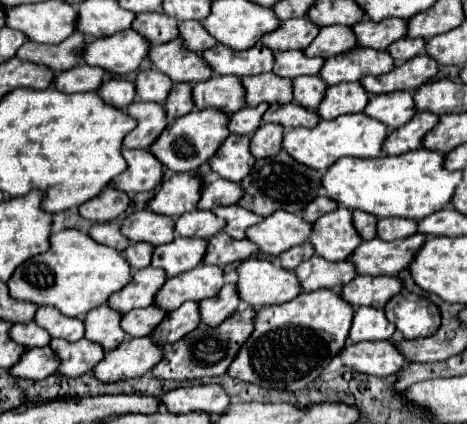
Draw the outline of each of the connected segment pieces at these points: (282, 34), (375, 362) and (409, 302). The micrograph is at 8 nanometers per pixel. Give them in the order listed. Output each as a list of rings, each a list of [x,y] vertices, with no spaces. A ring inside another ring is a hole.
[[[292,18],[284,20],[280,28],[266,32],[260,38],[260,44],[270,48],[272,52],[278,50],[304,50],[318,34],[316,24],[312,24],[306,18]]]
[[[390,340],[358,342],[358,344],[348,342],[338,356],[344,366],[362,374],[372,374],[372,376],[390,376],[406,364],[404,356],[396,352]]]
[[[396,294],[384,308],[386,318],[404,334],[404,338],[414,340],[422,336],[432,336],[440,328],[440,310],[428,298],[416,294]]]

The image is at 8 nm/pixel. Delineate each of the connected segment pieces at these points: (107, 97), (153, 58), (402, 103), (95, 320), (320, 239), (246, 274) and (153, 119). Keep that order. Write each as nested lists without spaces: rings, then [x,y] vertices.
[[[112,78],[112,80],[104,82],[104,84],[98,88],[98,96],[100,96],[106,104],[124,110],[124,108],[134,100],[134,84],[128,82],[128,80]]]
[[[180,40],[152,46],[148,50],[148,60],[160,72],[164,72],[172,82],[196,84],[196,82],[208,80],[212,76],[212,70],[208,70],[208,64],[204,64],[204,60],[200,60],[200,54],[184,52],[184,48],[180,48]]]
[[[390,92],[372,96],[362,112],[374,120],[380,120],[386,128],[396,130],[404,126],[410,116],[414,116],[416,108],[410,92]]]
[[[102,304],[94,310],[90,310],[84,318],[84,338],[100,344],[104,352],[110,352],[124,340],[124,330],[120,328],[120,314],[108,308],[108,304]]]
[[[340,206],[320,216],[312,224],[308,242],[312,244],[318,256],[332,260],[332,262],[336,260],[340,262],[340,260],[346,260],[362,240],[360,236],[356,236],[356,230],[352,226],[352,212]]]
[[[248,258],[236,268],[236,274],[236,292],[252,308],[284,304],[298,294],[296,274],[268,260]]]
[[[136,100],[126,108],[128,116],[136,120],[136,128],[124,138],[124,148],[148,148],[156,136],[166,128],[162,104],[144,104]]]

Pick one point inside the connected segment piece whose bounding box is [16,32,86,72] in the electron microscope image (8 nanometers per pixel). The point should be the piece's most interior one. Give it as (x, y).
(62, 56)

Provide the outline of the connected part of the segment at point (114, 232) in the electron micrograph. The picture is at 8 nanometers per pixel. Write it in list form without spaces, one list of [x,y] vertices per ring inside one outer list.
[[[104,222],[104,224],[92,224],[90,228],[90,238],[94,238],[98,244],[106,244],[118,252],[122,252],[124,248],[128,248],[128,240],[124,240],[124,236],[120,234],[118,222]]]

